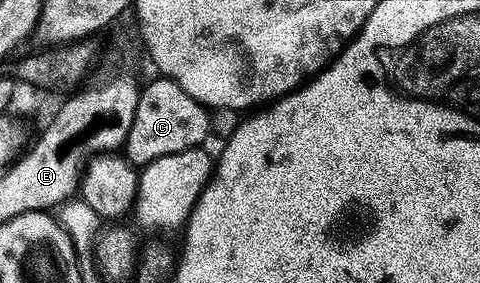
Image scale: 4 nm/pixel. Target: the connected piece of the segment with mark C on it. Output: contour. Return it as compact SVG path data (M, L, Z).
M156 76L153 82L143 85L140 91L128 139L122 147L123 153L133 166L143 168L167 154L204 144L208 138L208 129L212 126L208 114L209 107L194 100L194 96L186 93L173 78Z

